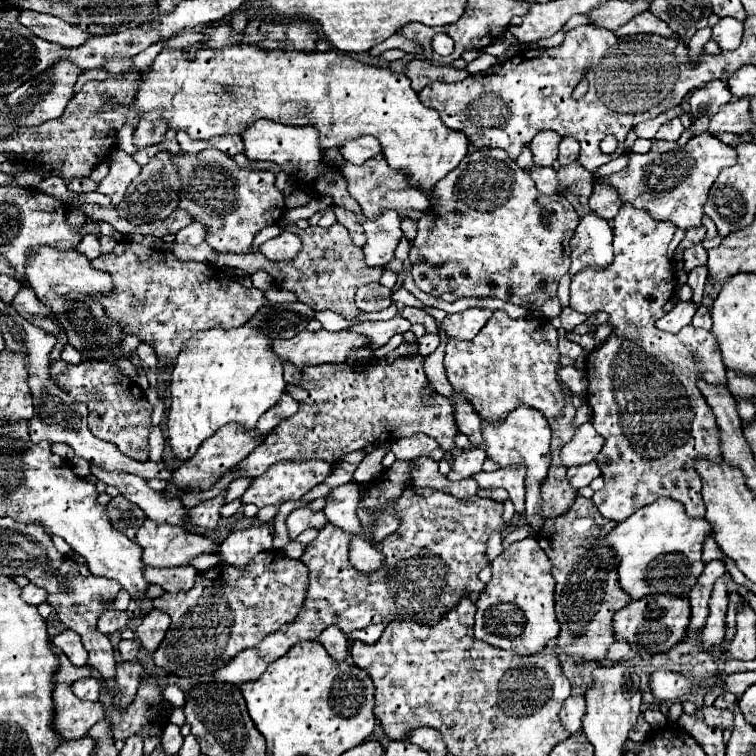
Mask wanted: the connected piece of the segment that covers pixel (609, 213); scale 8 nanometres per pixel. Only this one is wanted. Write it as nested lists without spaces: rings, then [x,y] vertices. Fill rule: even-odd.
[[[598,178],[594,184],[594,192],[590,196],[590,208],[598,212],[598,216],[602,216],[604,220],[612,220],[618,214],[620,206],[622,206],[622,200],[618,192],[610,188],[606,178]]]

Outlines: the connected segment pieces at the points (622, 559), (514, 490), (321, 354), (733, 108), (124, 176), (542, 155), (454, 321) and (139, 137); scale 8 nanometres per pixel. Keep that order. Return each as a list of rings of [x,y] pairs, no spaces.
[[[658,498],[656,502],[636,510],[630,518],[620,522],[608,536],[598,538],[598,544],[608,546],[618,560],[620,588],[632,598],[650,594],[684,596],[694,588],[702,574],[702,542],[710,534],[708,520],[688,518],[684,506],[672,498]]]
[[[508,466],[498,468],[496,472],[478,472],[474,478],[480,488],[504,488],[510,494],[510,500],[516,506],[516,514],[525,511],[525,466]]]
[[[300,332],[290,340],[274,340],[272,352],[282,360],[294,364],[298,370],[322,362],[344,362],[352,348],[368,346],[368,340],[356,332]]]
[[[734,100],[730,104],[724,104],[708,124],[710,134],[720,132],[732,132],[732,134],[744,134],[752,128],[750,120],[750,102],[748,100]]]
[[[114,156],[110,164],[108,176],[98,184],[98,192],[110,196],[112,204],[116,206],[122,198],[130,182],[140,174],[140,166],[130,156]]]
[[[544,130],[538,132],[534,136],[534,140],[530,142],[530,150],[534,154],[534,164],[538,166],[552,166],[552,162],[558,156],[558,144],[560,144],[560,136],[552,130]]]
[[[470,308],[458,314],[450,314],[442,320],[442,330],[446,336],[456,340],[472,340],[478,330],[490,320],[492,310],[486,308]]]
[[[156,110],[148,112],[146,116],[140,118],[134,130],[134,146],[136,150],[144,150],[148,146],[160,144],[164,140],[164,134],[166,134],[166,124],[160,122],[160,114]]]

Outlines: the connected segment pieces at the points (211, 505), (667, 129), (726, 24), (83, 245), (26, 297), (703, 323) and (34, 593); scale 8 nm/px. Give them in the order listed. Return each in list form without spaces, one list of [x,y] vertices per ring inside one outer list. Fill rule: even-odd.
[[[222,490],[218,496],[200,502],[198,506],[190,508],[190,522],[200,526],[200,528],[216,528],[220,520],[220,508],[224,506],[224,496],[226,490]]]
[[[672,118],[668,120],[666,124],[660,126],[658,134],[656,134],[656,140],[668,140],[668,142],[676,142],[680,138],[680,134],[684,132],[684,126],[680,122],[680,118]]]
[[[722,18],[714,28],[712,28],[712,40],[722,48],[722,50],[736,50],[742,40],[742,22],[734,18]]]
[[[86,234],[86,236],[80,240],[80,244],[76,246],[76,250],[82,252],[88,260],[98,258],[98,256],[102,254],[102,252],[100,252],[100,244],[98,244],[98,236],[96,236],[96,234]]]
[[[22,286],[20,292],[16,294],[16,298],[12,300],[12,306],[18,310],[20,316],[30,316],[30,314],[38,314],[38,316],[48,316],[50,310],[34,296],[34,290],[30,286]]]
[[[700,306],[700,308],[696,310],[696,314],[694,314],[694,320],[692,320],[692,324],[694,324],[694,326],[698,326],[698,328],[706,328],[706,330],[710,330],[710,328],[712,328],[710,310],[708,310],[706,306]]]
[[[30,582],[28,586],[22,588],[22,600],[28,602],[28,604],[38,606],[38,604],[46,602],[46,590],[42,590],[42,588],[38,588],[38,586],[34,586],[34,584]]]

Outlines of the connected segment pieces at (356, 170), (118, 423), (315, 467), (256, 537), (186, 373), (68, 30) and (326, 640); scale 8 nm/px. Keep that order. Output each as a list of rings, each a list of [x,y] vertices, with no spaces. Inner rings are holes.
[[[378,154],[370,160],[366,160],[366,164],[354,166],[354,164],[344,164],[342,174],[348,182],[348,192],[352,198],[356,198],[356,202],[362,206],[362,212],[368,218],[376,218],[384,208],[392,208],[396,210],[402,218],[406,218],[408,210],[426,210],[430,206],[428,194],[422,188],[416,188],[408,182],[408,176],[402,170],[394,170],[386,164],[384,154]]]
[[[116,358],[110,362],[88,360],[80,364],[68,364],[64,360],[56,360],[50,364],[50,378],[64,392],[74,396],[74,400],[88,404],[88,410],[90,410],[88,426],[96,438],[116,444],[122,454],[134,460],[140,460],[140,462],[148,460],[148,430],[152,426],[150,422],[152,404],[146,400],[140,386],[132,378],[122,374]],[[146,412],[148,412],[148,420],[146,420]]]
[[[280,460],[278,464],[274,464],[268,472],[264,472],[262,476],[258,476],[252,486],[242,494],[242,502],[244,504],[256,504],[258,508],[274,504],[280,506],[288,500],[300,500],[308,490],[312,490],[316,484],[324,482],[324,478],[332,472],[332,466],[322,462],[322,460]]]
[[[252,526],[248,530],[232,532],[220,544],[220,560],[234,568],[246,568],[256,554],[272,550],[272,538],[274,530],[268,526]]]
[[[240,326],[232,330],[212,328],[194,334],[192,340],[188,340],[186,348],[178,354],[176,364],[172,368],[172,380],[170,380],[170,412],[168,412],[168,440],[172,454],[178,460],[188,460],[192,454],[196,454],[198,446],[214,436],[222,426],[226,424],[240,424],[246,430],[256,428],[258,418],[272,408],[278,398],[286,390],[286,382],[282,378],[282,362],[270,352],[270,338],[260,334],[254,328]]]
[[[26,10],[18,14],[18,22],[24,24],[26,28],[30,28],[36,36],[48,40],[48,42],[56,42],[60,46],[78,46],[84,44],[84,40],[88,40],[88,34],[82,32],[80,28],[68,24],[66,20],[60,20],[52,14],[40,14],[34,10]]]
[[[338,626],[326,628],[318,640],[334,660],[340,662],[348,656],[348,638],[342,630],[338,630]]]

